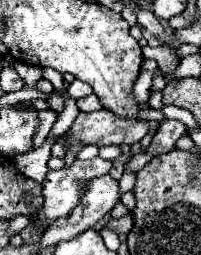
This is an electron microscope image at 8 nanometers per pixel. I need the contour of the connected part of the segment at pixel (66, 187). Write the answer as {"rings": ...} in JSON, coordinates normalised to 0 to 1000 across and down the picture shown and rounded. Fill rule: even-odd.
{"rings":[[[498,612],[458,627],[378,627],[348,659],[318,651],[308,667],[239,675],[209,714],[209,769],[219,808],[169,839],[169,886],[209,918],[239,878],[259,878],[289,855],[328,855],[388,800],[408,714],[438,714],[478,690],[537,682],[557,659],[547,627],[517,627]]]}

